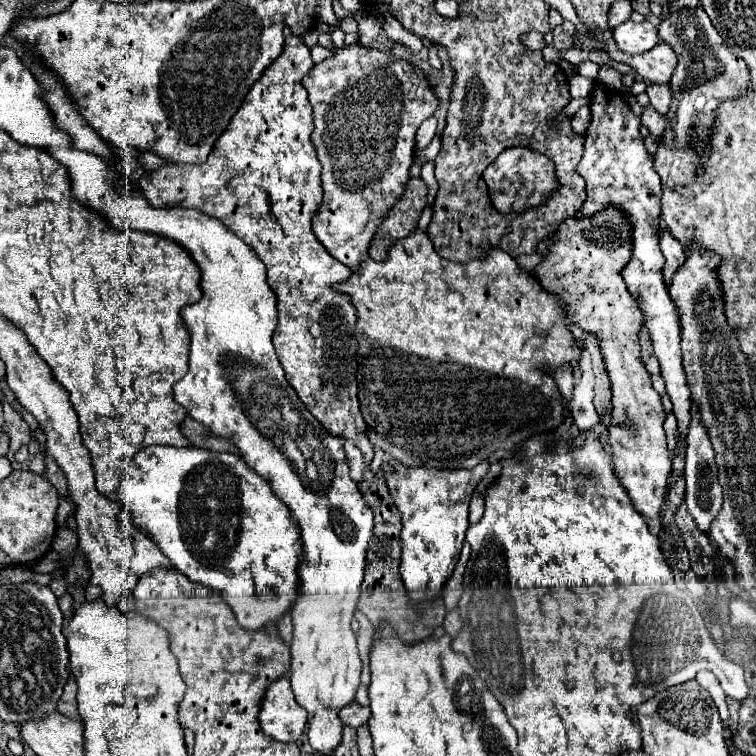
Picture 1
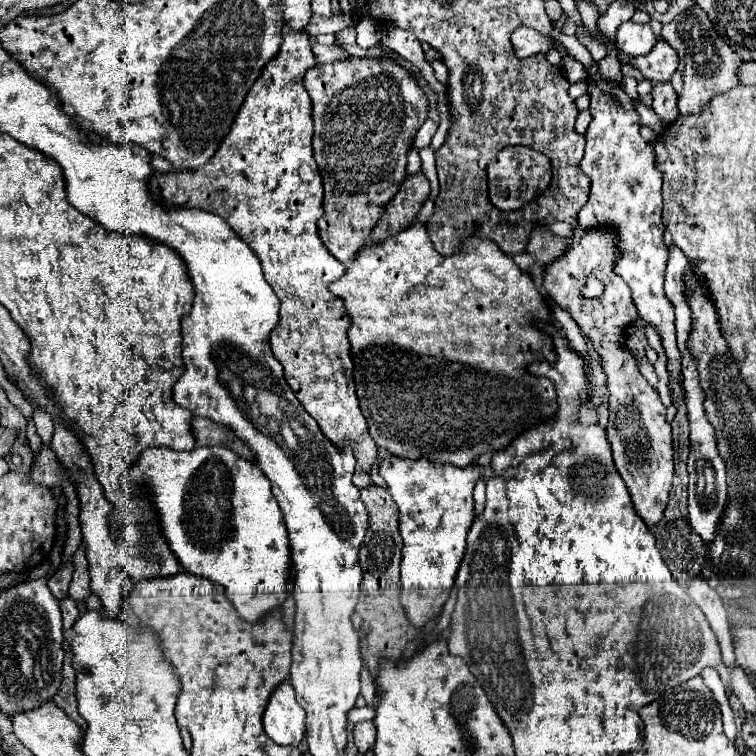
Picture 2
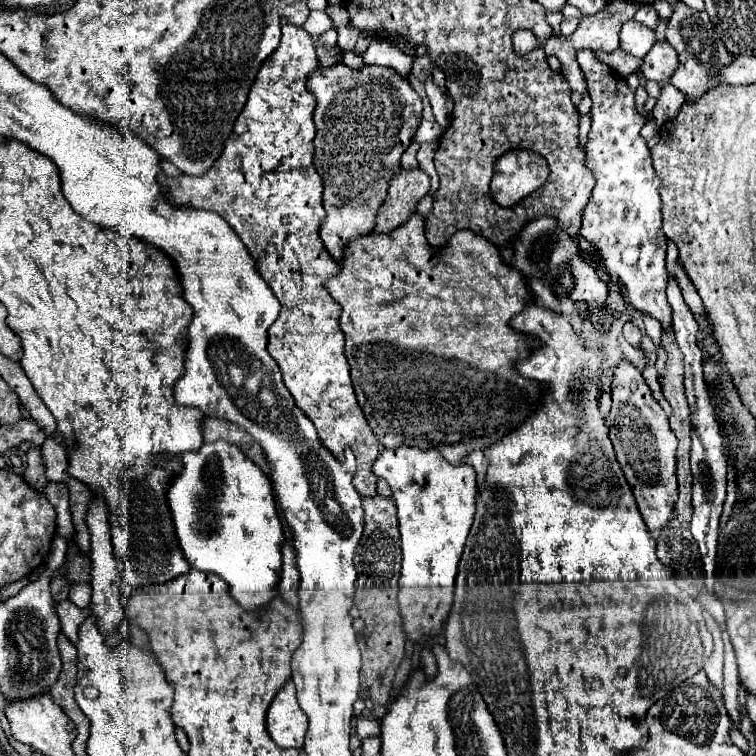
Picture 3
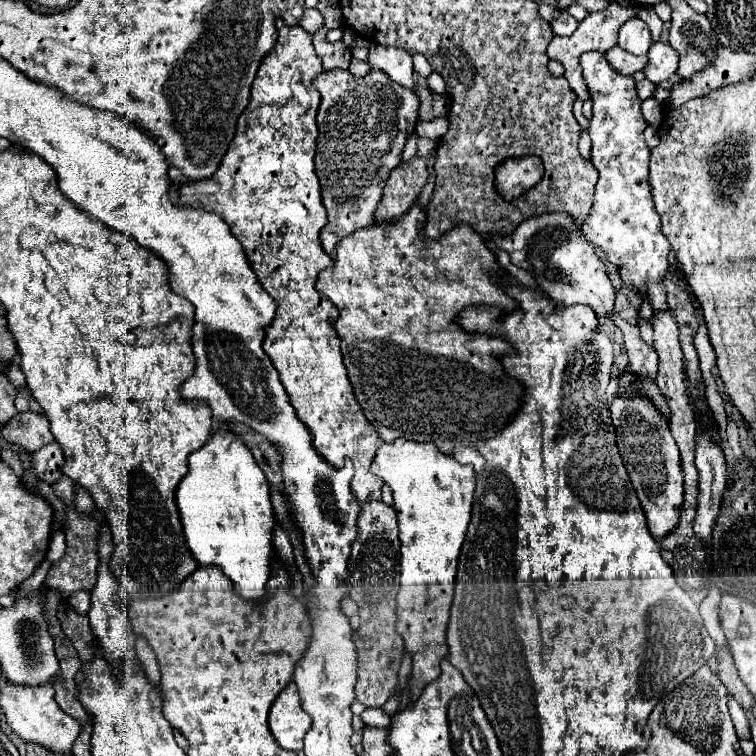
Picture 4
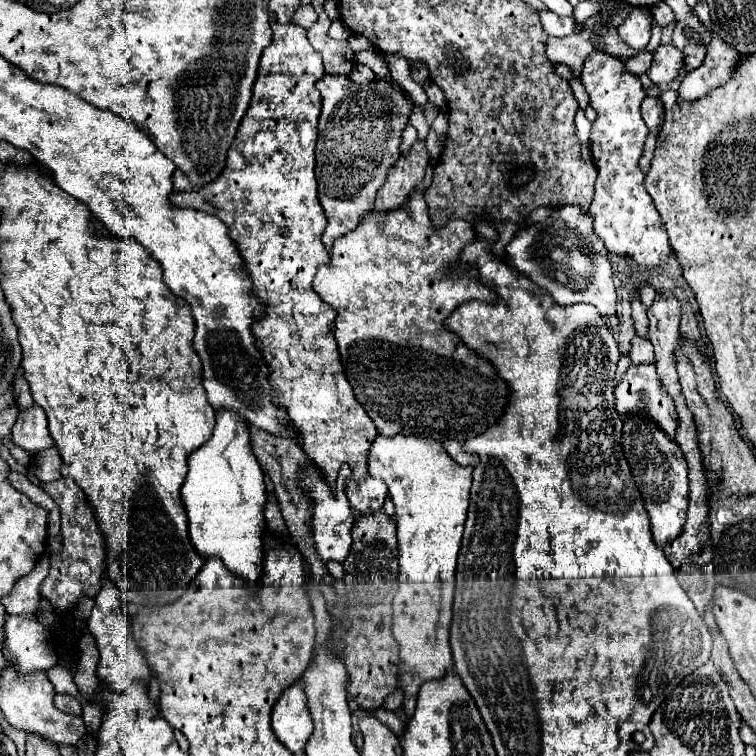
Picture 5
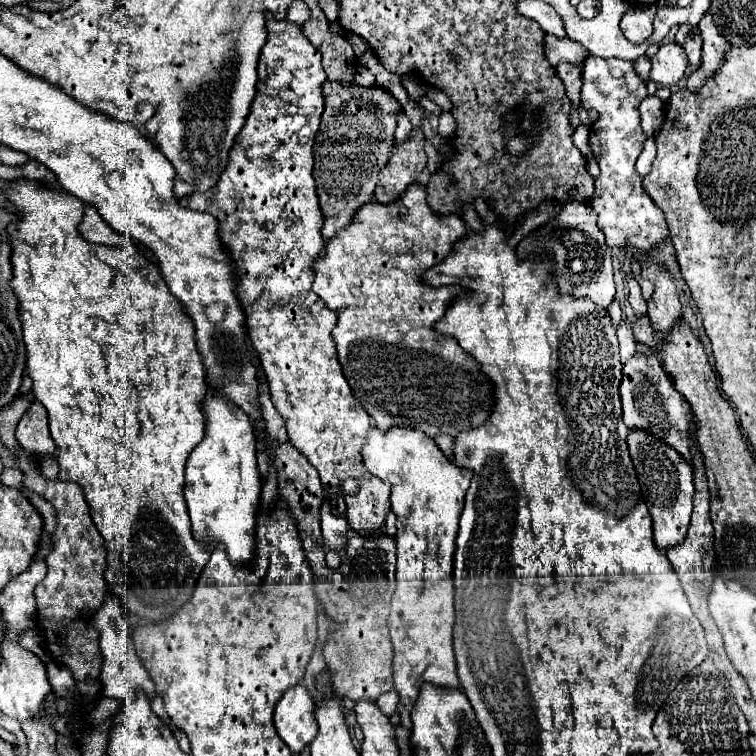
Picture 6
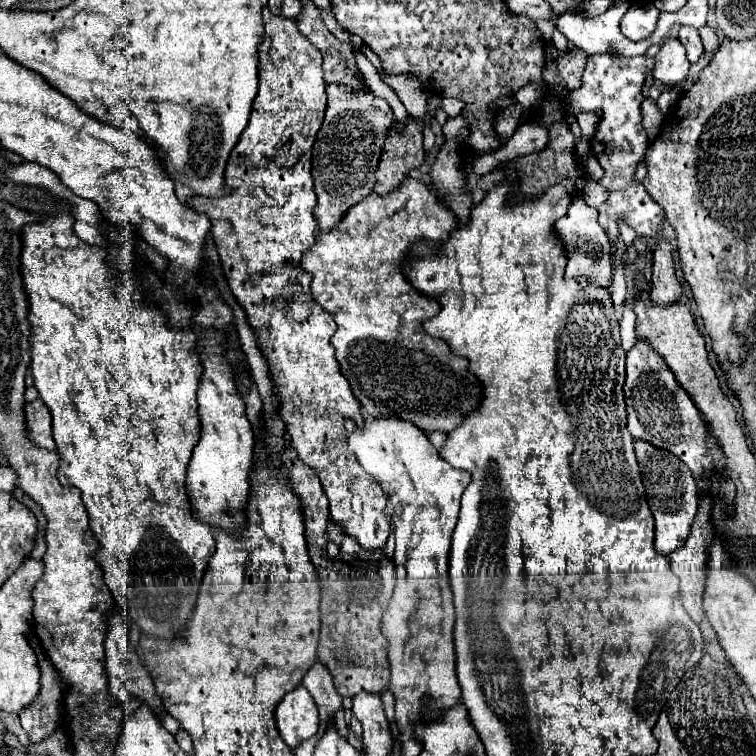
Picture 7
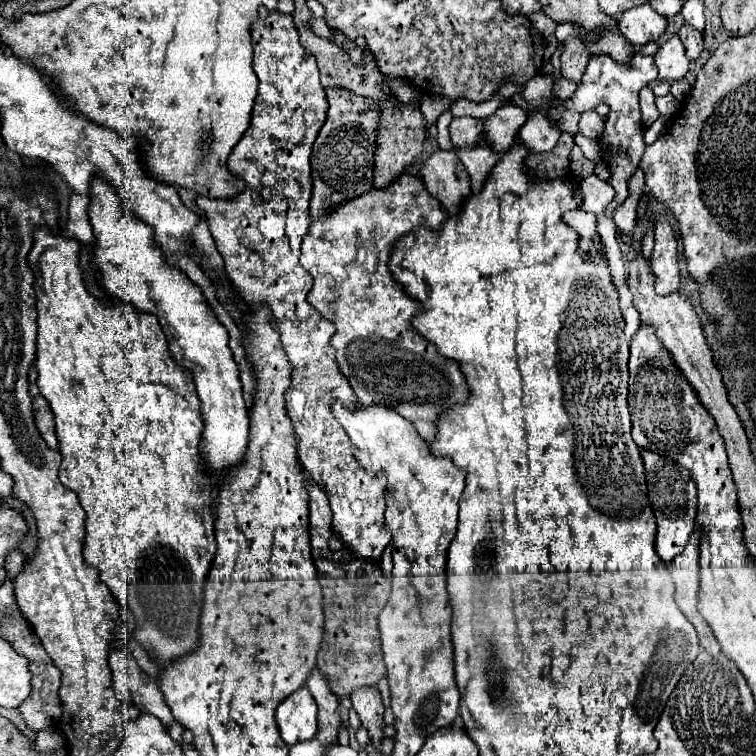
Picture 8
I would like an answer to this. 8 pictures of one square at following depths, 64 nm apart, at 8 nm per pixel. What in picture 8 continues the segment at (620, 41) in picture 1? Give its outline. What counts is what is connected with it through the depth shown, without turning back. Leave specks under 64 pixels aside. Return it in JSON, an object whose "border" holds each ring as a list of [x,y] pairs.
{"border":[[[650,4],[630,8],[620,16],[620,32],[632,44],[648,44],[660,40],[668,28],[668,20],[660,16]]]}

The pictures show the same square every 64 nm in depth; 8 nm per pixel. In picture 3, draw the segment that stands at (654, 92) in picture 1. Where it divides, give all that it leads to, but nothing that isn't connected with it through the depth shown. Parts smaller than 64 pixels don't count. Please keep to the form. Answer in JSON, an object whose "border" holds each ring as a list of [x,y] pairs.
{"border":[[[666,84],[662,88],[662,94],[654,106],[654,120],[658,126],[662,126],[664,122],[668,122],[670,118],[674,118],[678,114],[678,108],[686,102],[686,94],[682,94],[678,88],[674,88],[672,84]]]}

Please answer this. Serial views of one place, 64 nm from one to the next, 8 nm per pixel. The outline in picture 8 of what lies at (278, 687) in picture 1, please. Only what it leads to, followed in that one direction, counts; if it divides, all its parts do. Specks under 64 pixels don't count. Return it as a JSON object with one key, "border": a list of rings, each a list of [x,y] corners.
{"border":[[[306,686],[290,694],[278,708],[276,708],[276,722],[282,734],[282,740],[292,746],[296,742],[312,740],[318,726],[318,708],[316,700]]]}

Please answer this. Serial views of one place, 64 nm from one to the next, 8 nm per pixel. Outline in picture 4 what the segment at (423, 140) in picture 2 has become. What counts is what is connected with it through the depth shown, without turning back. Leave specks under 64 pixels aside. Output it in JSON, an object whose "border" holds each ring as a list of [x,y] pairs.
{"border":[[[440,116],[434,118],[432,122],[418,122],[416,124],[416,134],[418,136],[428,136],[430,140],[440,140],[448,130],[448,118]]]}

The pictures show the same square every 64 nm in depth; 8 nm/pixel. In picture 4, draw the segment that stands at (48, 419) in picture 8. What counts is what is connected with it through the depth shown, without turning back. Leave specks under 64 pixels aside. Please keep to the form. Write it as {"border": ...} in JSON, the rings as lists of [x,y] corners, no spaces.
{"border":[[[32,410],[16,414],[6,424],[6,428],[2,430],[2,436],[10,444],[22,446],[30,454],[36,452],[36,450],[40,450],[44,444],[54,442],[54,436],[50,432],[46,416],[40,414],[40,412],[32,412]]]}

